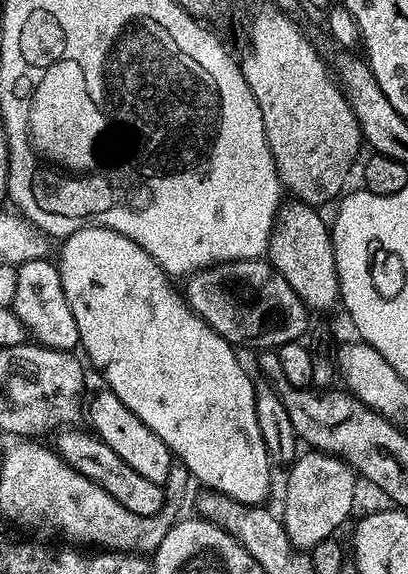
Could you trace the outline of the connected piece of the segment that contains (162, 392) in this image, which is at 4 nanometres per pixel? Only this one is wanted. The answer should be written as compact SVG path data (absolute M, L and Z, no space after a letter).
M84 227L66 235L60 247L61 259L56 260L57 271L61 274L63 293L67 297L67 305L71 305L75 325L79 325L81 338L79 347L80 350L85 350L84 358L86 360L89 358L101 370L101 375L105 378L104 386L113 391L115 397L119 397L119 401L123 401L123 405L127 405L127 409L131 409L131 413L135 413L135 417L139 417L139 421L147 425L147 429L154 431L163 440L175 459L187 467L190 476L196 482L198 479L202 483L200 485L202 488L217 491L220 495L226 495L252 507L264 504L265 498L269 495L269 482L273 479L272 469L274 468L267 453L267 445L263 445L263 433L259 433L259 421L255 418L255 393L257 392L255 379L245 372L244 365L237 360L238 352L233 344L219 337L219 333L215 333L215 329L211 329L207 321L203 321L192 311L183 298L182 292L178 288L177 291L173 288L174 280L166 275L165 268L160 267L151 257L151 253L147 253L147 249L139 246L134 239L123 237L123 233L115 233L106 227Z

